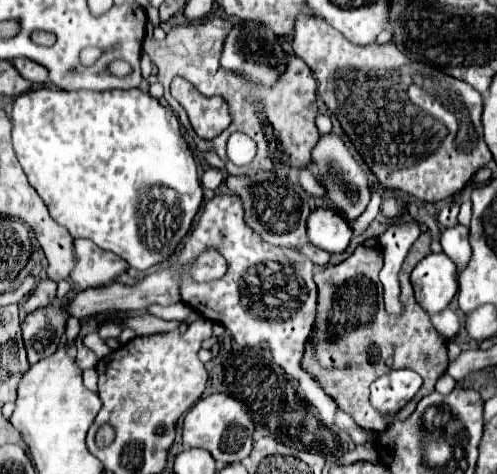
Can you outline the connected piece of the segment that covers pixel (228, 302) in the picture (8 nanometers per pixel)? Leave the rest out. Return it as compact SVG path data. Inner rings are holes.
M225 193L225 195L215 195L213 199L209 199L205 203L205 207L199 211L197 223L191 227L191 231L183 239L183 245L177 251L177 257L175 257L175 261L173 261L173 265L169 269L173 271L173 279L179 283L179 293L181 293L181 301L183 303L187 303L201 317L205 317L205 319L209 319L213 323L221 323L231 333L231 337L243 347L255 347L255 345L263 345L265 343L269 353L271 353L271 357L273 357L273 361L299 381L307 401L316 408L320 422L331 428L331 426L335 425L336 403L313 383L313 379L299 365L301 355L303 355L303 345L305 345L307 337L311 335L311 325L313 325L313 319L315 319L317 287L313 283L313 267L315 265L307 257L303 257L301 253L297 253L293 249L267 245L263 239L259 239L259 235L255 235L243 223L243 207L241 207L239 197L233 197L231 193ZM207 249L215 249L217 253L221 253L225 257L229 269L227 269L223 279L195 283L191 279L191 265L197 261L199 253L203 253ZM257 313L291 313L291 315L279 317L279 315L257 315Z

